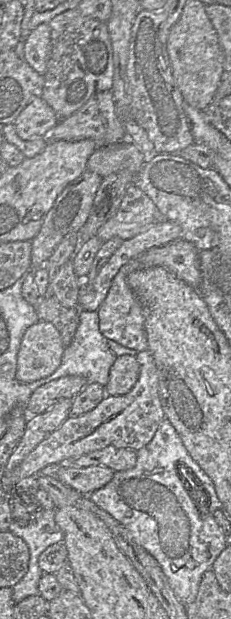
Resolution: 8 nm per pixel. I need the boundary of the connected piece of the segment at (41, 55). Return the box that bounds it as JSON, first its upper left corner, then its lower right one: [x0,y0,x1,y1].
[24,24,50,76]

